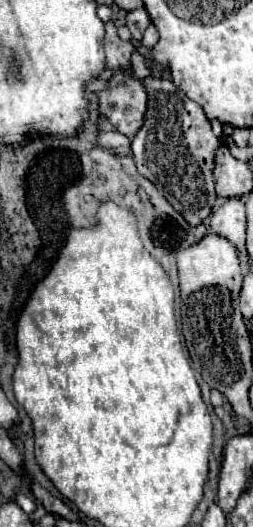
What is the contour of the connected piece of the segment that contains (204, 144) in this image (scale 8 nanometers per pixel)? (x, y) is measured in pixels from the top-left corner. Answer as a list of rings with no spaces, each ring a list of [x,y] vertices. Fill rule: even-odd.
[[[149,78],[145,80],[149,106],[145,124],[131,142],[131,156],[139,174],[149,178],[171,206],[185,216],[185,220],[195,228],[201,224],[215,204],[215,152],[221,146],[219,138],[211,130],[211,122],[205,110],[187,98],[171,78]]]

